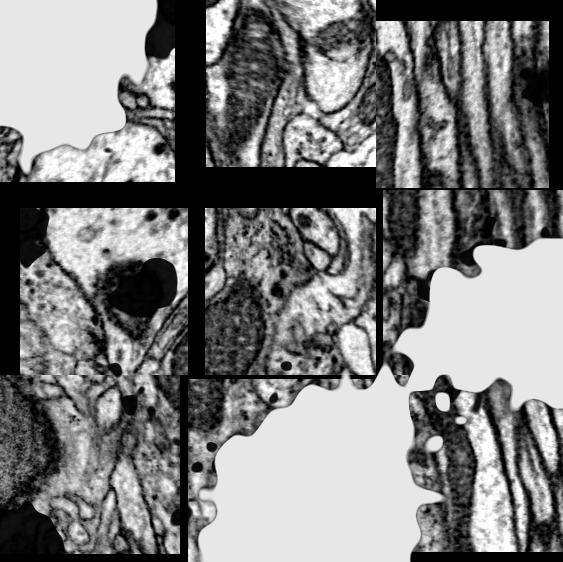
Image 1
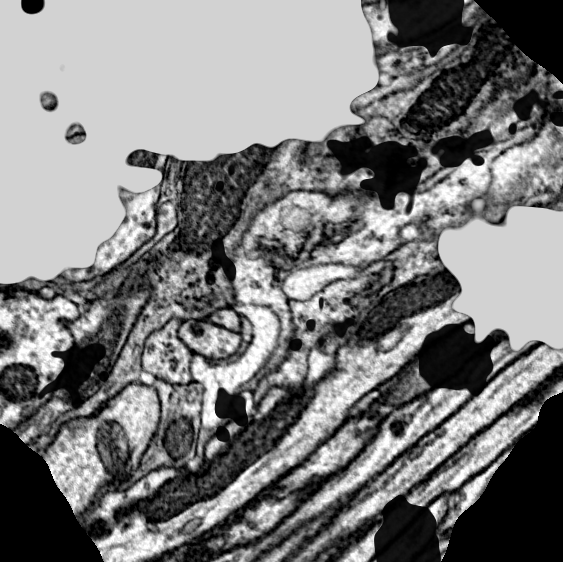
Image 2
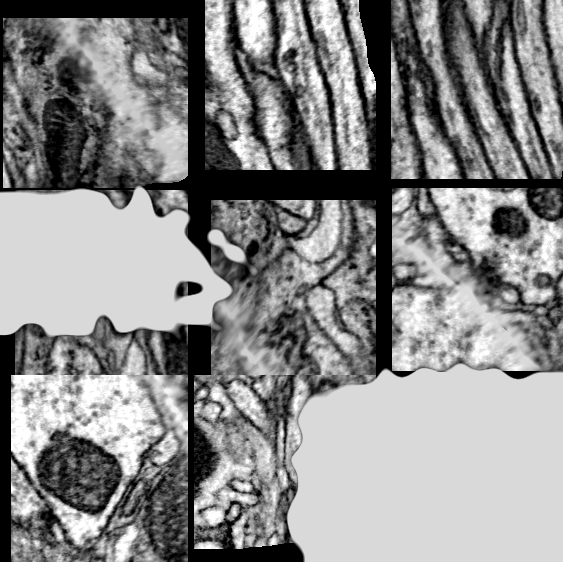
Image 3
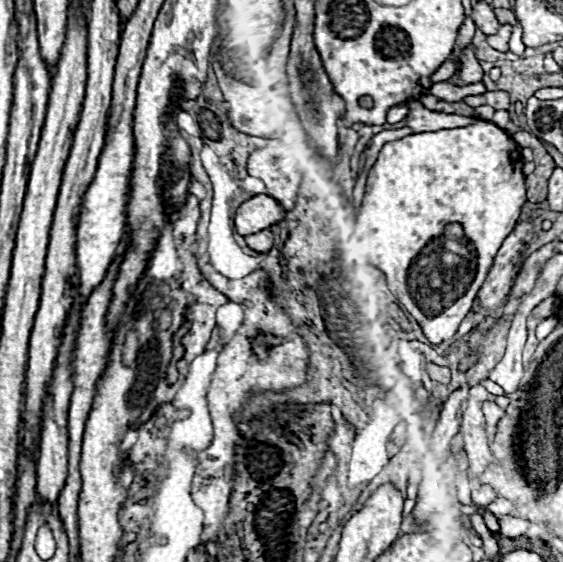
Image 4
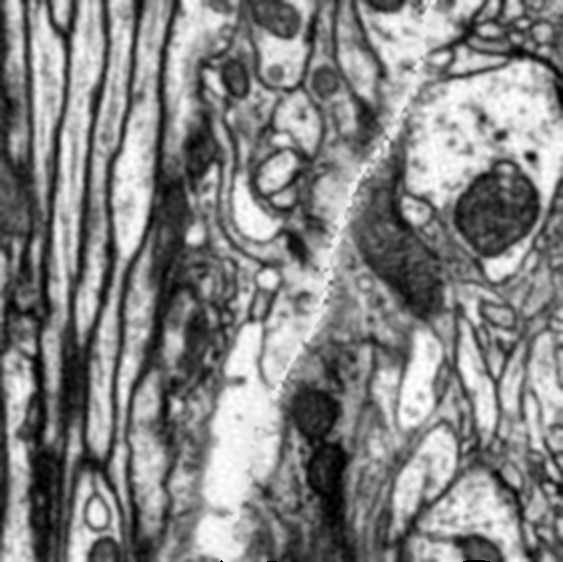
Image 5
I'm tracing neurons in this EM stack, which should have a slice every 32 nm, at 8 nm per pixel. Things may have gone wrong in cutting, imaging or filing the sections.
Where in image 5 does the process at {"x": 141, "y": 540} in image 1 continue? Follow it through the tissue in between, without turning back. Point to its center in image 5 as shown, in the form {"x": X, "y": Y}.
{"x": 471, "y": 366}

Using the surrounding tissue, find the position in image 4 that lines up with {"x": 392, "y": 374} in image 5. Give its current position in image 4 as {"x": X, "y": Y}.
{"x": 348, "y": 430}

